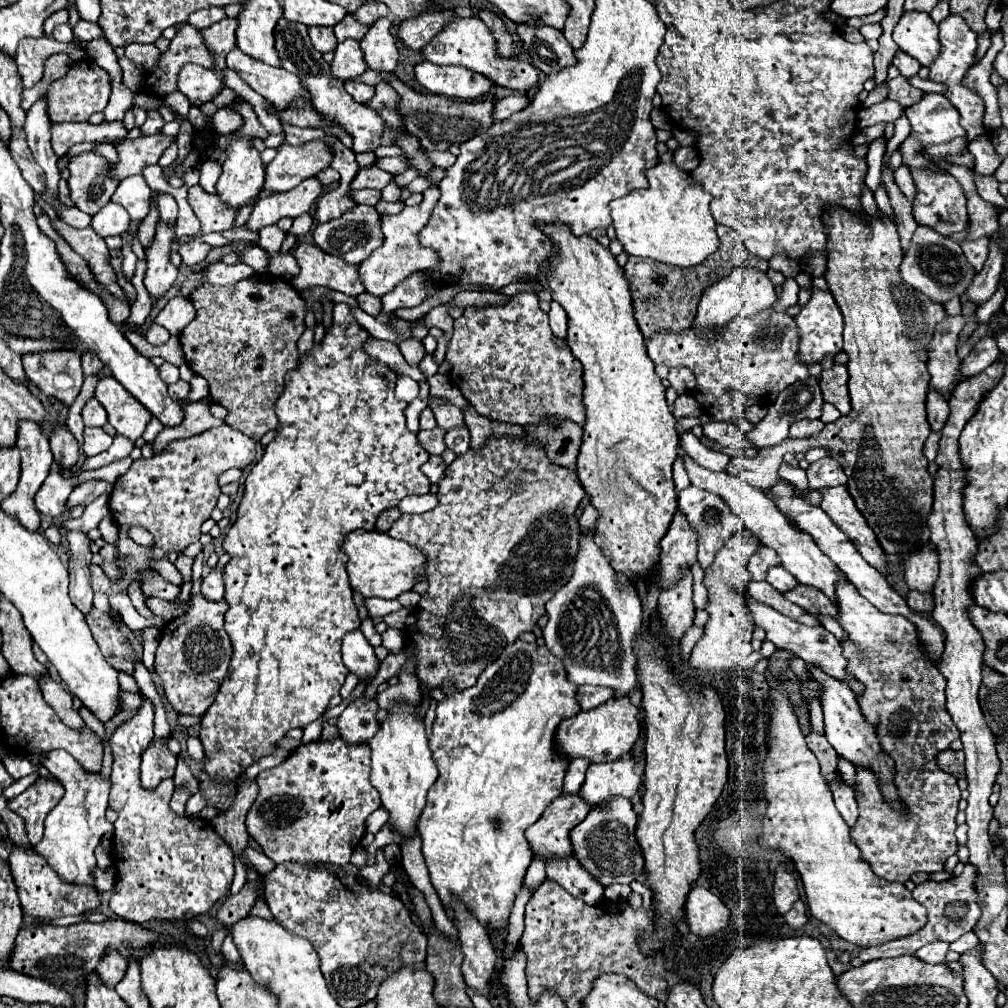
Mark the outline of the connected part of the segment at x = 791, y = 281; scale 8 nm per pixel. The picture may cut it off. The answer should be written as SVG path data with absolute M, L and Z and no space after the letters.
M787 278L787 280L783 282L783 292L781 292L779 300L773 304L773 310L783 312L785 308L797 304L797 294L799 294L799 286L797 286L795 278Z

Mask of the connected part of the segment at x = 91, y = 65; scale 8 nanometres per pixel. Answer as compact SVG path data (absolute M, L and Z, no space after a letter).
M93 60L75 62L63 78L57 78L49 86L49 118L55 122L65 120L89 120L91 114L101 112L109 100L109 74L99 68Z

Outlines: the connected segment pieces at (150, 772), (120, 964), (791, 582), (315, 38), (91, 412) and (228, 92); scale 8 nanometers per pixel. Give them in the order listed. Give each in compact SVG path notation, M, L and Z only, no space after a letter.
M165 740L153 742L143 752L141 760L141 786L145 790L153 790L157 784L161 784L161 780L173 776L177 764L177 756L165 748Z
M115 950L107 952L101 960L101 964L97 966L97 974L99 974L101 982L109 988L115 988L125 978L125 970L127 970L127 960Z
M773 566L773 568L767 570L767 582L769 582L773 588L777 588L779 592L791 590L791 588L795 588L795 584L797 584L797 580L795 580L789 572L785 572L785 568L781 568L781 566Z
M309 28L309 36L319 52L333 52L337 46L333 28Z
M91 398L83 406L83 422L85 422L85 426L105 426L107 424L107 412L99 404L97 398Z
M223 84L221 92L213 98L213 104L215 104L217 108L225 108L225 106L229 106L233 100L235 100L235 92L233 92L229 86Z

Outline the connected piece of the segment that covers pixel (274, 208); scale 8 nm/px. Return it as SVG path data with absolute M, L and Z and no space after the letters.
M309 178L309 180L303 180L297 188L289 190L289 192L261 196L257 200L257 204L253 206L253 212L251 212L245 228L259 232L265 226L277 224L285 216L297 218L297 216L309 212L311 204L317 200L321 190L323 190L323 186L319 184L319 180Z

